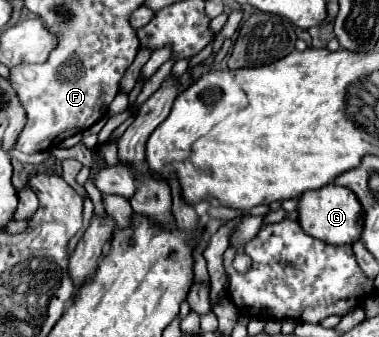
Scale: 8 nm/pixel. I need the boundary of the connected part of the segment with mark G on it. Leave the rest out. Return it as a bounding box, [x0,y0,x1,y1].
[297,184,361,244]

